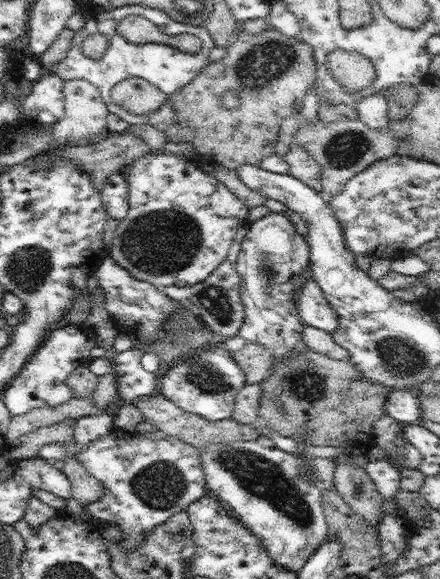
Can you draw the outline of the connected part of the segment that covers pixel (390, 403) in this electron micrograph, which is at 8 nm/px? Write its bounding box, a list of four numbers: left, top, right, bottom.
[383,389,422,425]

